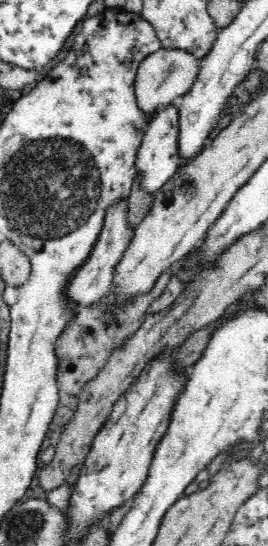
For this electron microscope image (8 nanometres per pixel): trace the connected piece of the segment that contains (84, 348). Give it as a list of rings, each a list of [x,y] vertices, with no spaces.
[[[170,271],[161,274],[150,293],[123,294],[123,297],[121,294],[113,294],[113,301],[107,296],[95,304],[79,308],[78,313],[67,321],[67,326],[64,327],[64,331],[56,339],[55,347],[53,347],[57,362],[55,380],[57,380],[59,388],[59,399],[55,417],[52,417],[48,431],[61,432],[75,415],[83,386],[93,380],[107,364],[115,345],[119,345],[125,337],[131,336],[139,329],[143,317],[147,313],[147,307],[167,288],[169,275]]]

